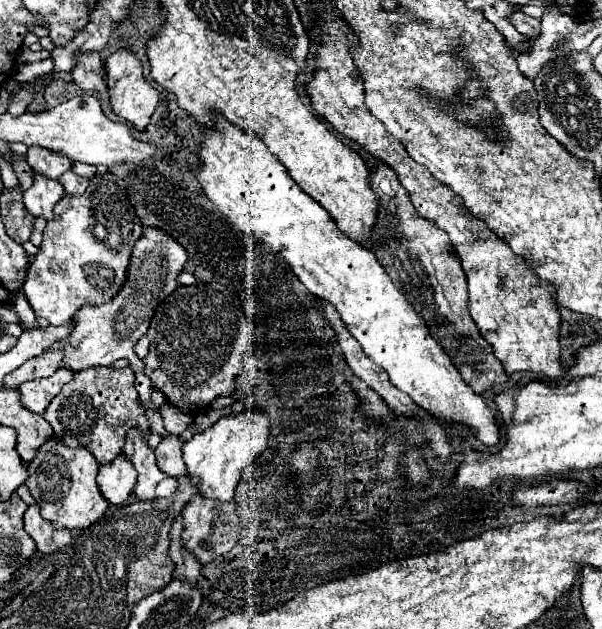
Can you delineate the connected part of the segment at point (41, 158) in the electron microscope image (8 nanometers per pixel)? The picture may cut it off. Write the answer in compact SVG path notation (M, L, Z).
M29 146L27 162L31 168L35 168L35 172L41 172L49 178L59 178L65 170L71 168L69 158L65 158L63 154L45 150L41 146Z

